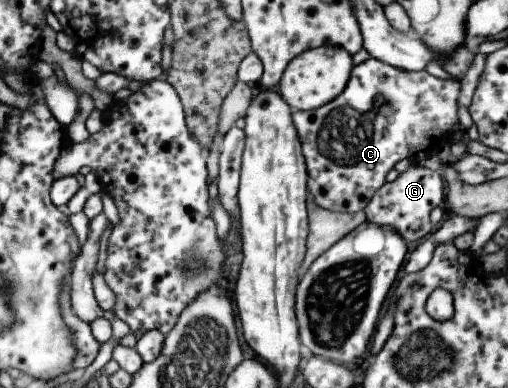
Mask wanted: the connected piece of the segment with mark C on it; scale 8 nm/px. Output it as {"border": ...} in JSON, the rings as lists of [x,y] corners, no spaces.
{"border":[[[370,57],[362,63],[352,68],[348,83],[344,91],[336,96],[330,103],[323,105],[315,110],[298,110],[293,112],[293,122],[299,135],[302,151],[307,165],[308,179],[307,189],[312,199],[325,210],[333,212],[342,212],[345,214],[353,214],[365,209],[372,196],[380,189],[380,186],[386,182],[386,174],[401,159],[409,159],[412,163],[419,163],[422,159],[428,159],[432,155],[436,155],[442,145],[450,143],[450,131],[452,126],[459,121],[457,99],[460,93],[461,82],[458,80],[443,80],[432,76],[428,71],[420,70],[417,72],[406,72],[388,65],[383,61]]]}

